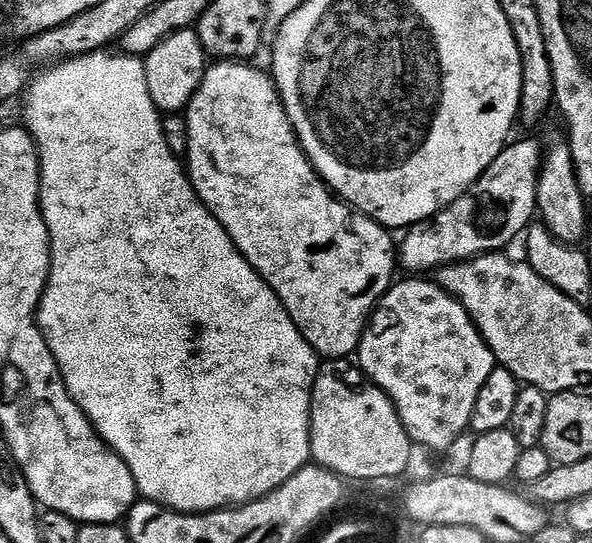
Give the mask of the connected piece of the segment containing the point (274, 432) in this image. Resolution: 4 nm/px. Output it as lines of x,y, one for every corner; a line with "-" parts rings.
116,51
116,53
111,52
86,53
84,57
70,58
64,61
62,65
56,65
46,70
38,79
32,80
29,92
26,94
26,97
28,97
27,122
25,122
25,125
39,149
39,209
43,212
45,227
49,231
49,239
51,240
51,270
49,271
49,279
43,297
39,301
37,324
43,333
43,338
53,355
53,359
57,363
57,367
61,371
69,395
79,404
83,414
91,420
104,443
129,467
129,471
135,480
136,490
146,500
155,502
164,510
176,513
213,513
216,509
245,505
248,501
256,501
259,497
266,497
268,493
271,493
277,487
281,487
294,473
301,471
312,460
311,392
319,374
321,358
314,347
303,338
301,331
297,331
289,311
285,311
281,299
269,287
269,283
265,283
263,276
244,259
239,248
233,243
231,236
225,231
225,227
221,227
218,219
205,208
202,199
195,193
195,188
191,186
190,176
181,164
180,158
175,157
173,151
169,151
169,143
165,143
165,135
163,134
163,117
149,95
147,67
144,58
139,55
124,55
119,51

